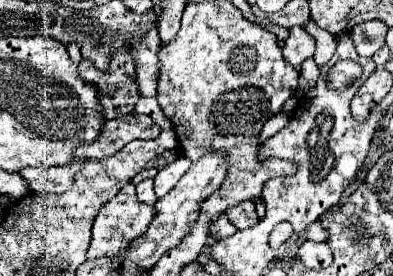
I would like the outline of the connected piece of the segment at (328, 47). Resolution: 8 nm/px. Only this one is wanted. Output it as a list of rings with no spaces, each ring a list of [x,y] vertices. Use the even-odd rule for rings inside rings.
[[[312,18],[308,20],[306,30],[316,38],[316,54],[314,54],[314,62],[316,62],[316,66],[320,68],[320,66],[328,64],[328,60],[332,58],[332,54],[334,54],[334,50],[336,50],[336,40],[334,40],[334,36],[332,36],[330,32],[318,28],[316,22],[314,22]]]

